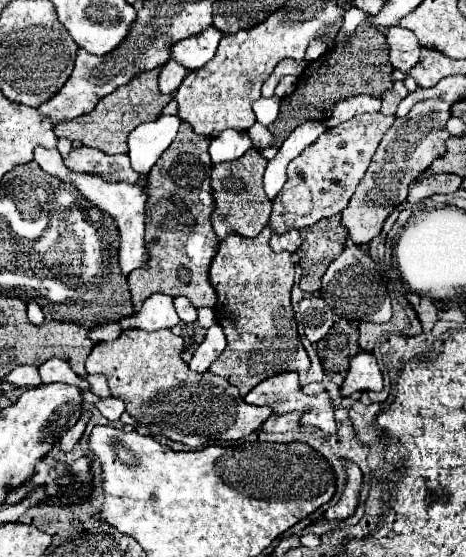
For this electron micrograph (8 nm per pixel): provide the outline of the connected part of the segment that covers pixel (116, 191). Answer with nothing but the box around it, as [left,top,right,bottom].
[64,172,148,274]

